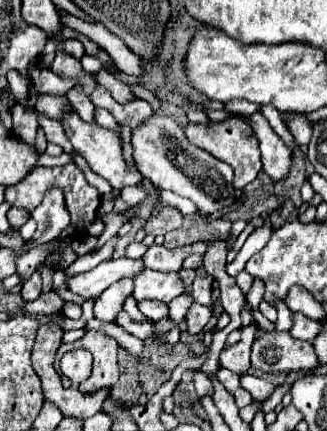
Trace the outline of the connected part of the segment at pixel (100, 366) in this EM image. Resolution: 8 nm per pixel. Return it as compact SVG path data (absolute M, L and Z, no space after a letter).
M88 330L80 340L72 342L72 344L62 344L56 352L56 370L60 372L60 358L70 352L70 350L90 350L94 356L94 366L92 366L92 374L88 380L84 380L80 384L80 392L98 392L102 388L112 388L118 382L120 370L118 370L118 358L116 358L116 350L118 350L118 342L110 336L106 336L104 332L98 330Z

